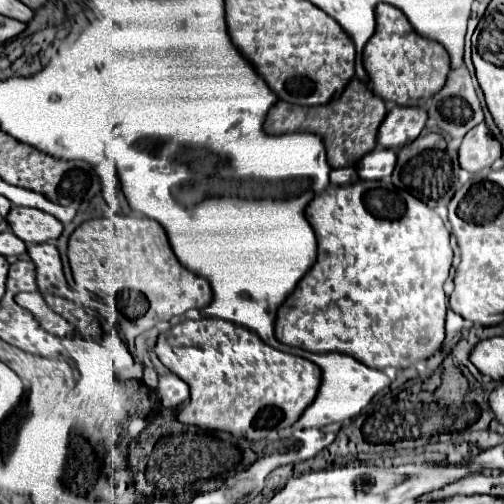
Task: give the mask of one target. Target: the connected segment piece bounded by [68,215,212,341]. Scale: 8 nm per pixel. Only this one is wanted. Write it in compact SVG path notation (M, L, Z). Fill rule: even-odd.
M102 217L84 221L70 237L68 259L78 287L98 297L114 297L120 291L140 291L150 301L148 315L134 319L130 327L118 327L124 341L132 341L142 331L160 321L184 315L188 309L204 309L212 301L210 283L194 275L176 259L162 225L148 217Z

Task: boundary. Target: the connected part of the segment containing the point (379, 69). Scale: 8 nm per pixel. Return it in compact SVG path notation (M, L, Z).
M380 3L376 7L376 33L364 47L364 69L368 71L374 93L384 101L394 101L396 105L422 105L444 87L450 71L450 57L440 43L420 37L400 9Z

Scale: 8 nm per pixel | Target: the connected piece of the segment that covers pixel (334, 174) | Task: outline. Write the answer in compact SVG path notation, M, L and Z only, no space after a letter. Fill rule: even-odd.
M342 167L342 169L332 169L330 171L330 181L334 185L350 185L356 183L360 177L356 175L354 167Z

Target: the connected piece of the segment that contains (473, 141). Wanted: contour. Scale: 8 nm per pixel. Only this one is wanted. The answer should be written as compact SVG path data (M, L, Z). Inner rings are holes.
M480 123L466 133L458 151L458 161L462 169L478 173L482 169L488 169L500 155L502 145L490 135L486 123Z

